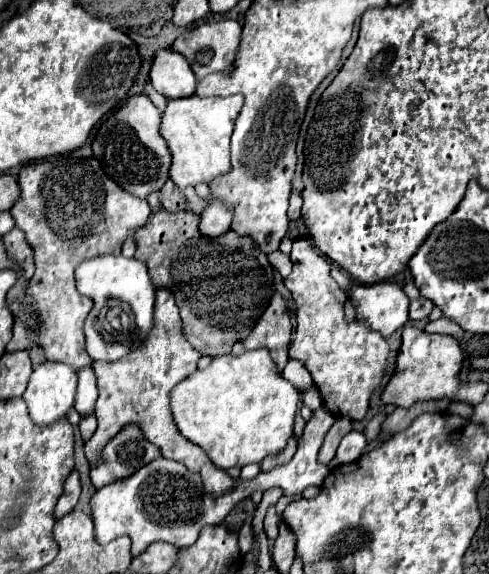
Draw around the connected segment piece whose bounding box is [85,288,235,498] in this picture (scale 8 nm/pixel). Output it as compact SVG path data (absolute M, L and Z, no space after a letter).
M167 288L157 290L155 298L155 316L153 316L153 328L151 334L141 342L139 348L129 352L123 360L117 360L115 364L103 364L93 362L93 370L97 376L97 390L99 398L95 402L95 416L99 420L99 426L91 440L85 442L85 456L89 462L97 460L103 446L127 424L137 424L143 434L161 448L161 456L169 460L177 460L185 464L189 470L195 470L201 474L207 494L213 498L225 494L231 490L235 480L225 472L213 466L193 442L187 442L173 424L171 418L171 404L169 404L169 392L175 384L179 384L183 378L187 378L197 368L199 352L185 340L183 328L181 328L181 316L179 308L175 304L173 294Z

